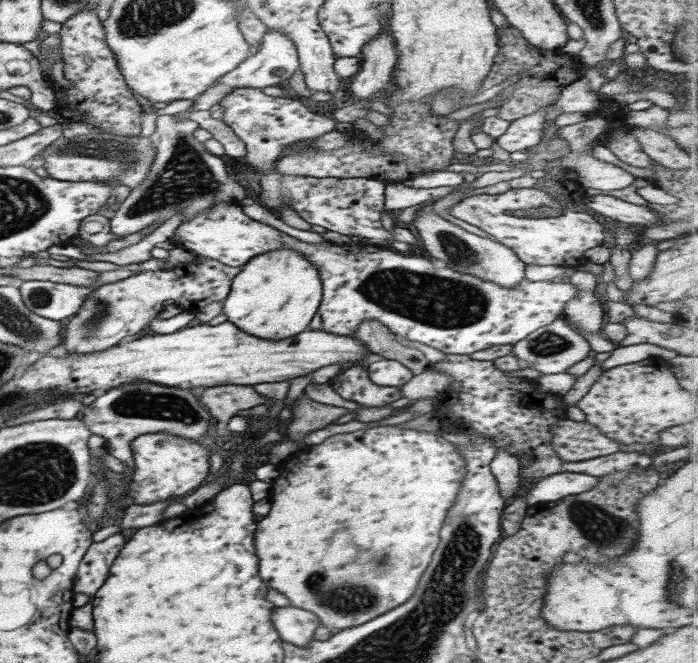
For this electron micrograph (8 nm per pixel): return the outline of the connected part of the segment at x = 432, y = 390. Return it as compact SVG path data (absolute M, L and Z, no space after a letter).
M427 369L421 374L412 375L404 385L398 387L400 396L412 401L415 399L433 398L445 392L450 385L450 376Z

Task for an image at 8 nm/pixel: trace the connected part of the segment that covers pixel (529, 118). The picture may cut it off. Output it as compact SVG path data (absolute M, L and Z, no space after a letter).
M547 107L510 121L508 127L497 137L499 148L507 152L535 148L541 138Z

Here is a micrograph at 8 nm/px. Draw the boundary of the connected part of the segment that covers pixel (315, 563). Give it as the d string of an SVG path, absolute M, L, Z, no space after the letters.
M384 425L331 435L307 452L280 462L276 468L279 476L273 480L271 510L253 532L259 578L265 586L285 594L291 606L309 610L329 629L359 626L403 604L429 564L445 512L461 488L465 463L456 445L445 441L440 432Z

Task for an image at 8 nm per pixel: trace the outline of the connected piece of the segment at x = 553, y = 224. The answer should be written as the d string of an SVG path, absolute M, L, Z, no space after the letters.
M517 188L507 190L505 194L481 194L461 199L448 210L448 216L463 221L469 225L481 229L488 233L495 242L503 244L509 248L524 264L539 264L547 266L576 267L585 264L584 258L586 250L595 246L600 246L603 242L603 228L597 224L591 216L581 212L571 212L563 210L563 216L557 218L515 218L515 216L505 216L505 210L527 210L535 206L551 206L551 208L561 208L555 200L551 200L545 192L535 190L535 188Z

